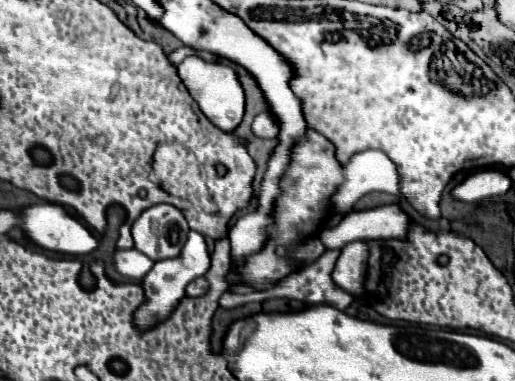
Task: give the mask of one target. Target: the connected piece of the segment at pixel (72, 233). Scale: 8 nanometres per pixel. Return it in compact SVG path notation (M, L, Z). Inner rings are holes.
M38 204L24 208L22 220L24 220L22 230L26 232L26 236L46 250L64 252L72 256L86 256L98 248L98 240L88 232L88 228L74 220L70 214L66 214L66 210L60 204Z

